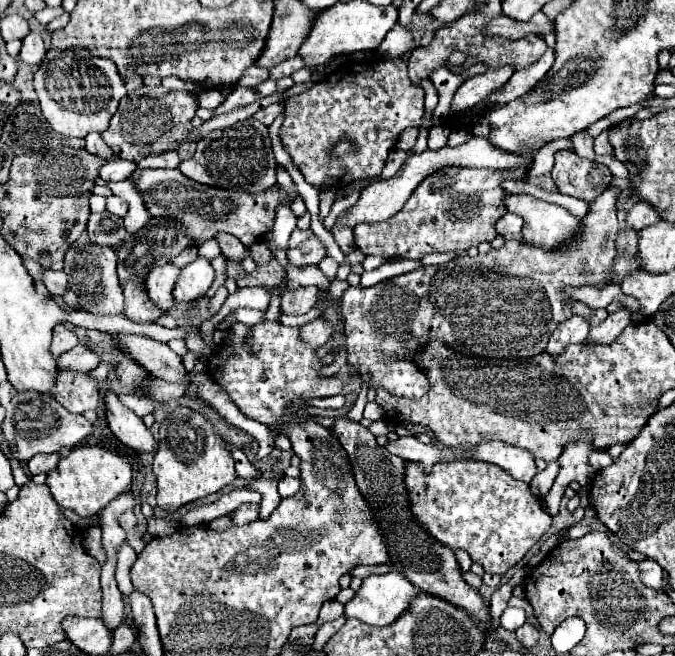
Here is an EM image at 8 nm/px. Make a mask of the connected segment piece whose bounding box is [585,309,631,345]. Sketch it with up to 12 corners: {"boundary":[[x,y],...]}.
{"boundary":[[629,309],[591,327],[585,343],[613,343],[631,323]]}

